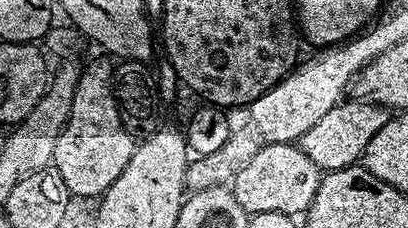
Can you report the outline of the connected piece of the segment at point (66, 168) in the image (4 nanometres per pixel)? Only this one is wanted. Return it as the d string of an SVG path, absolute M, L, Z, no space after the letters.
M92 61L81 68L68 121L58 135L58 143L54 143L52 165L73 198L99 198L126 171L126 163L136 150L137 142L122 127L112 90L113 72L113 62L108 61Z

